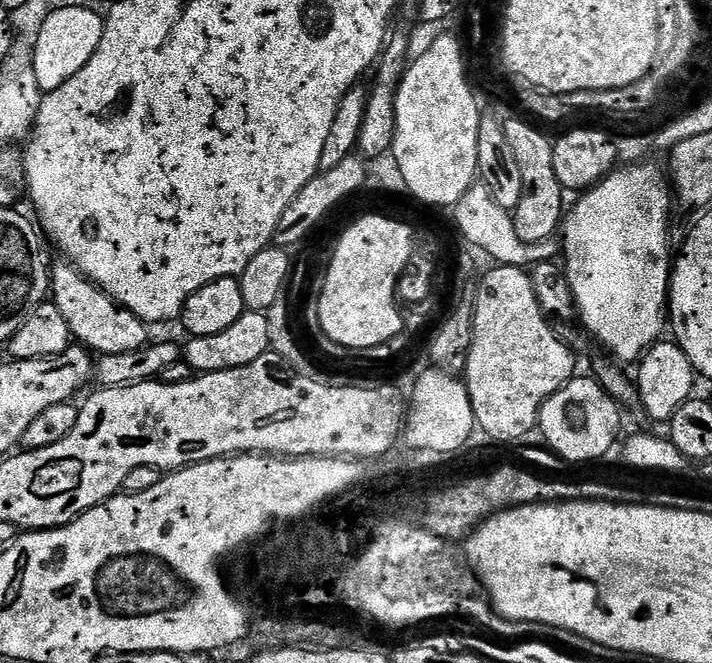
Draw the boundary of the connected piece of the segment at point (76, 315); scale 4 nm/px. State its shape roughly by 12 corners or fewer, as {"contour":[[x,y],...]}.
{"contour":[[67,262],[50,268],[50,300],[93,354],[149,343],[149,325]]}

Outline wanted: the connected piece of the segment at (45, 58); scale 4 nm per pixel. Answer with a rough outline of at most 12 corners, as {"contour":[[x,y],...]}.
{"contour":[[56,6],[32,44],[44,94],[94,58],[104,16]]}

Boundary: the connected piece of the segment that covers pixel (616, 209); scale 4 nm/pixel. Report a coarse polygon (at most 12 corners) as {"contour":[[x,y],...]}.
{"contour":[[625,164],[562,221],[579,323],[621,365],[666,328],[665,169]]}

